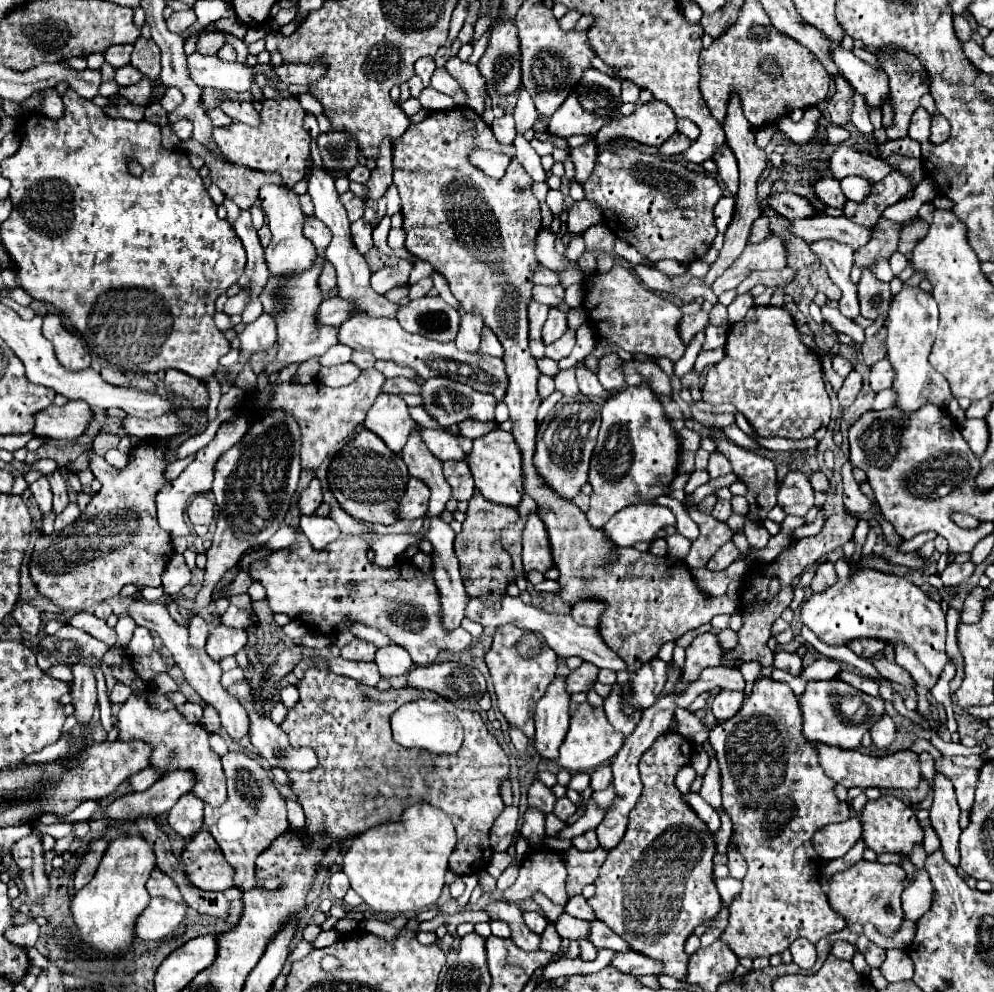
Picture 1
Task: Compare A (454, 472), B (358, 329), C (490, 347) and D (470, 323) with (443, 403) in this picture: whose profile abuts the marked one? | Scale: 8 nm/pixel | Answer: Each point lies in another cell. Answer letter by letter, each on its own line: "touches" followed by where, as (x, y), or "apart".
A: apart
B: touches (464, 384)
C: apart
D: apart

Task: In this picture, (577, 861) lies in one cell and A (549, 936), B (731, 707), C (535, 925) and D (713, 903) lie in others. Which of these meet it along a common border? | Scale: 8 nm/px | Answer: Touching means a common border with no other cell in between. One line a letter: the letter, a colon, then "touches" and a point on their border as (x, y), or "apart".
A: apart
B: apart
C: apart
D: touches (600, 865)

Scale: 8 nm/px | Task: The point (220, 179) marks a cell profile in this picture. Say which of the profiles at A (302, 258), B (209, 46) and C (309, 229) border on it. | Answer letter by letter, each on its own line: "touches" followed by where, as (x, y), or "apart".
A: touches (263, 186)
B: apart
C: apart

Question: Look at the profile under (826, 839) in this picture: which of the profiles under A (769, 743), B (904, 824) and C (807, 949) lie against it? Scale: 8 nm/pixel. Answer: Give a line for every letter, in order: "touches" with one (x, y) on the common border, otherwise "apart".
A: touches (821, 828)
B: touches (862, 826)
C: apart

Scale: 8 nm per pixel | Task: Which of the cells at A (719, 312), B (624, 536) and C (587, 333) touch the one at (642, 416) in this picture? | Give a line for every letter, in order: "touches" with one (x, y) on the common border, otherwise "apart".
A: apart
B: touches (626, 507)
C: apart

